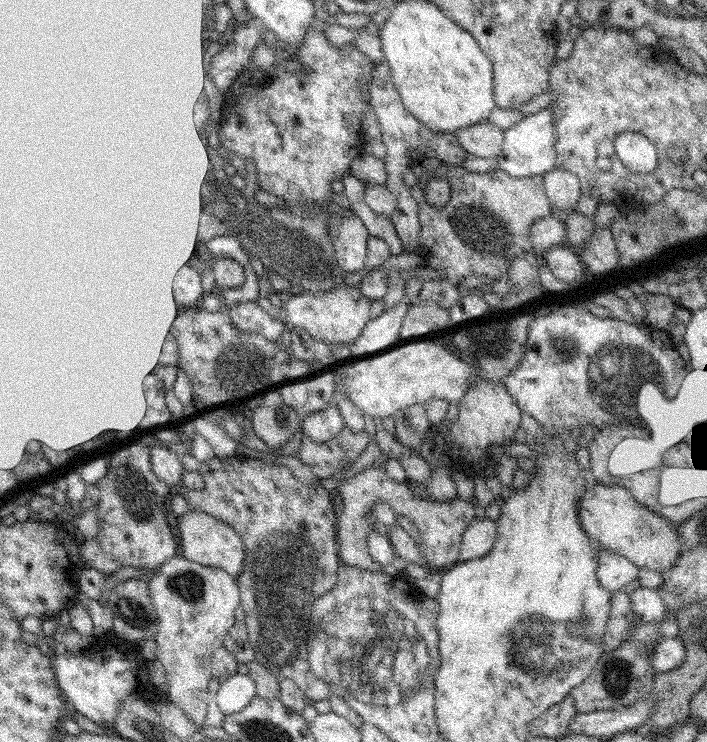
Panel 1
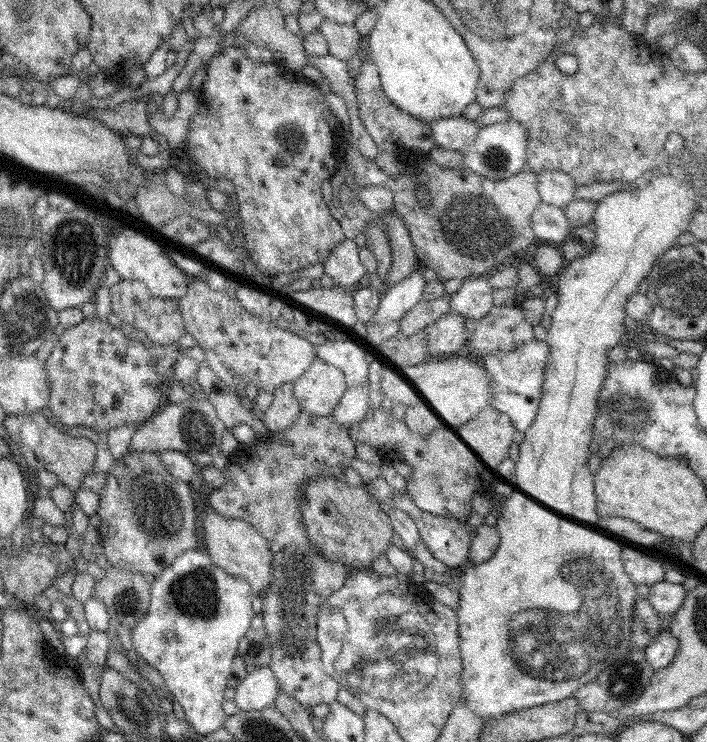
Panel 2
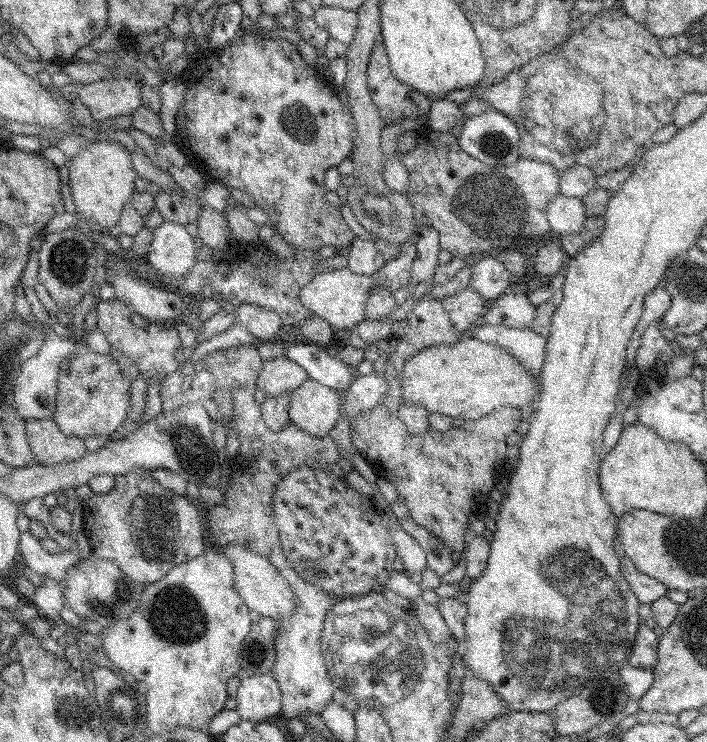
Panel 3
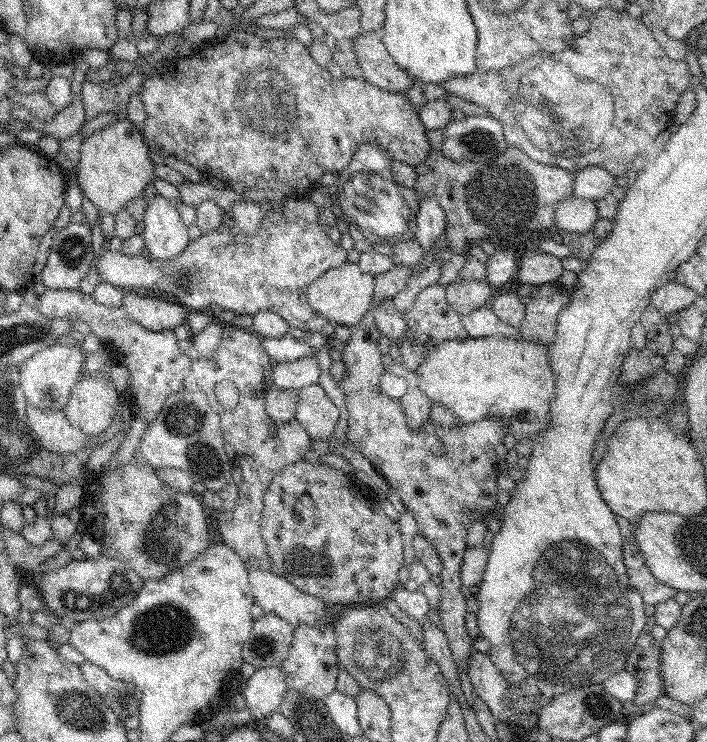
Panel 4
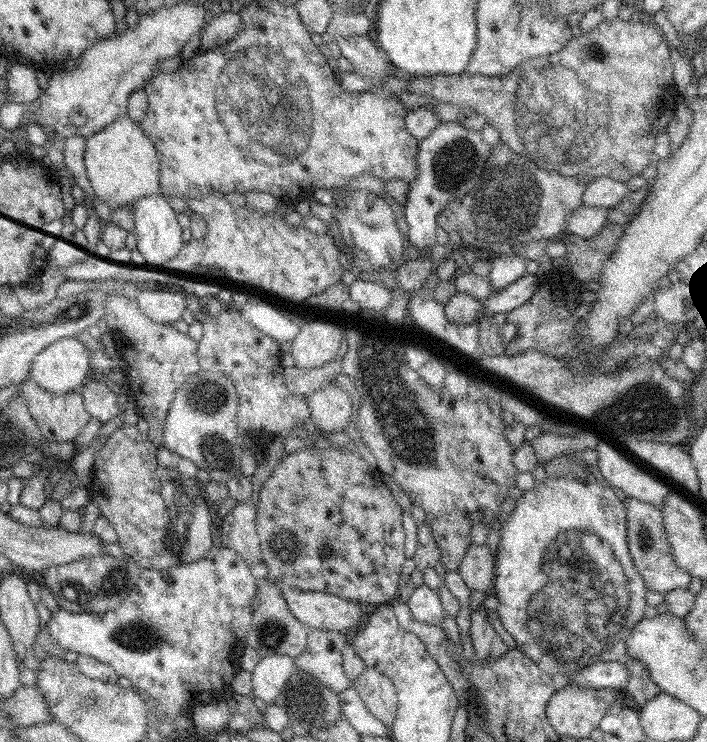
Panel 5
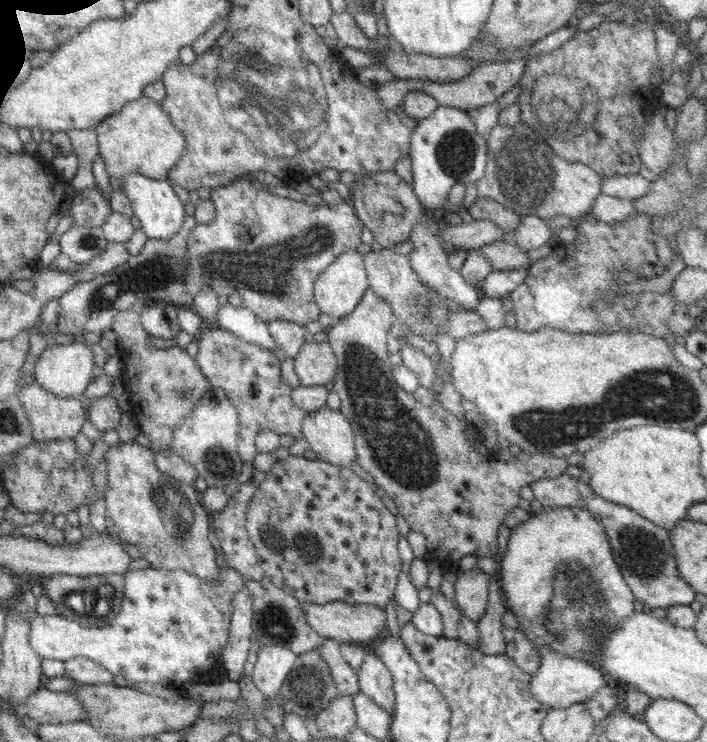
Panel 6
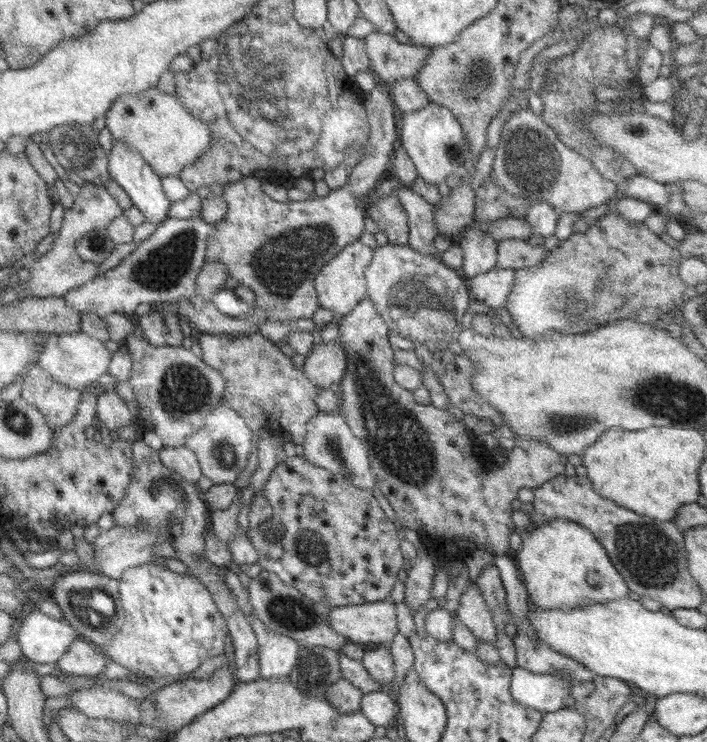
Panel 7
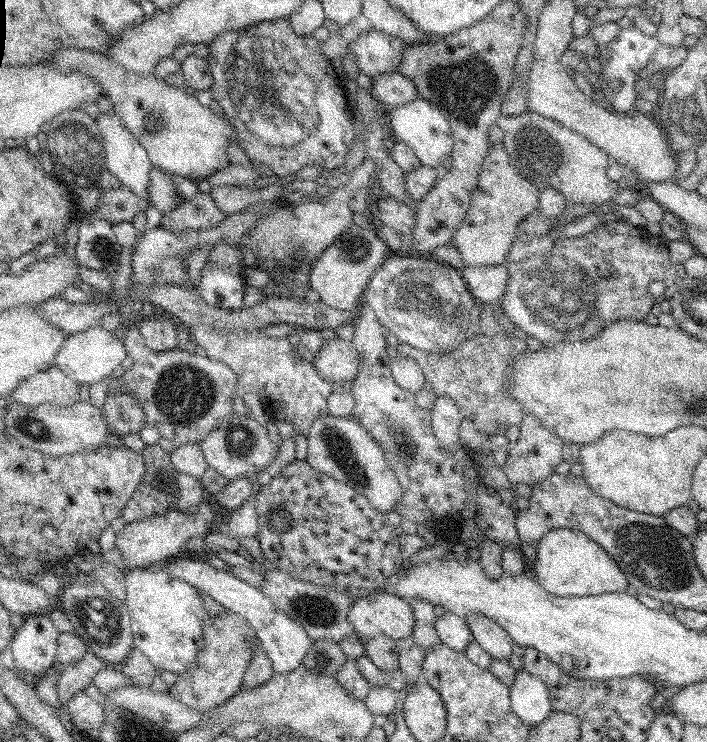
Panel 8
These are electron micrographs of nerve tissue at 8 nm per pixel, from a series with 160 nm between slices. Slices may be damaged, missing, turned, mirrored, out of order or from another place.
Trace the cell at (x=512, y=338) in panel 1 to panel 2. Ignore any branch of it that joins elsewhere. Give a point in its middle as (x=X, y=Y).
(x=503, y=329)

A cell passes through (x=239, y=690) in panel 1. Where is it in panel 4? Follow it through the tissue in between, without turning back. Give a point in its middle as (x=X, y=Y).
(x=266, y=690)

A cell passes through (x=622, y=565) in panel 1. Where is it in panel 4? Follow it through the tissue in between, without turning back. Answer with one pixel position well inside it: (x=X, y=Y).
(x=652, y=592)

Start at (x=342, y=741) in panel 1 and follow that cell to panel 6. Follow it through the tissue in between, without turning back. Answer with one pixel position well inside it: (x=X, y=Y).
(x=372, y=720)

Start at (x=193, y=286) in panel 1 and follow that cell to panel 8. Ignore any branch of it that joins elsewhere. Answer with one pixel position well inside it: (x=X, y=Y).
(x=126, y=159)

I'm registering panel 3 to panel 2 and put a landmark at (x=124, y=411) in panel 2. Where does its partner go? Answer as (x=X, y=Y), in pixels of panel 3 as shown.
(x=116, y=424)

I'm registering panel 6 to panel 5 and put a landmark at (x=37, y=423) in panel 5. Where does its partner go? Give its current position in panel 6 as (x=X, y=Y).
(x=33, y=433)

